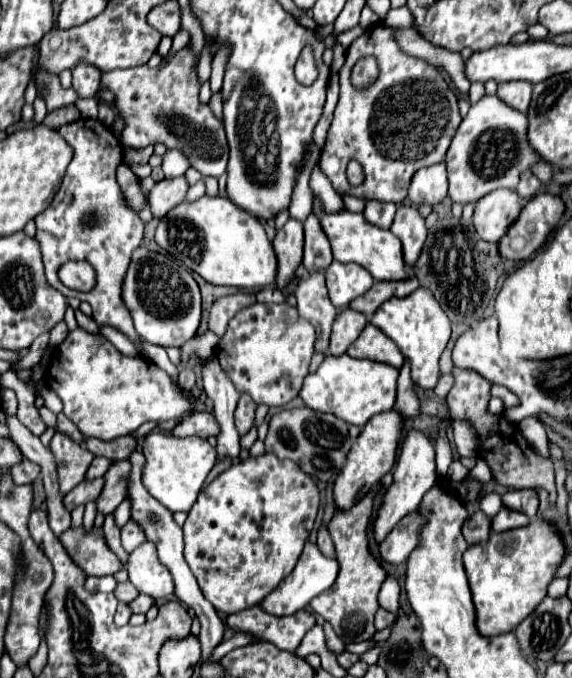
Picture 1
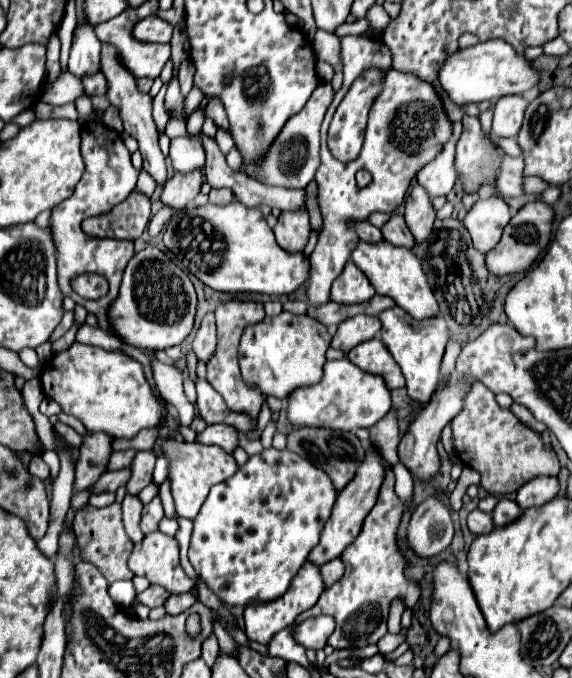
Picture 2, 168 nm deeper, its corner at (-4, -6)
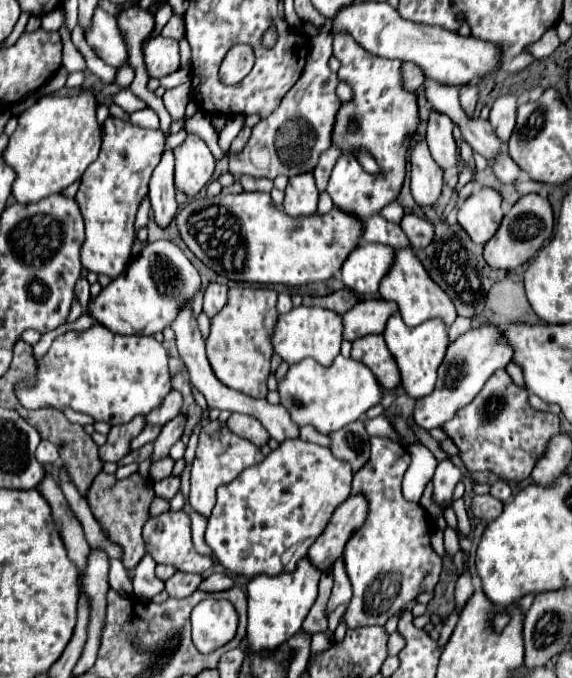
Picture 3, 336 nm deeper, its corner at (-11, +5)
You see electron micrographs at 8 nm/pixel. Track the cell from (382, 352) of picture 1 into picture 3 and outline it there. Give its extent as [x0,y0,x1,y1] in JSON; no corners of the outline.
[352,335,400,389]

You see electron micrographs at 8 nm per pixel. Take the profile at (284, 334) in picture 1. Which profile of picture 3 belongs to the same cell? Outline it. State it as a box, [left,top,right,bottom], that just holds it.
[274,307,342,365]

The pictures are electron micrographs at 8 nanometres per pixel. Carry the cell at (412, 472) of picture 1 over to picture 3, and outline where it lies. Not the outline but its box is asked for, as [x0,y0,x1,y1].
[414,323,514,431]

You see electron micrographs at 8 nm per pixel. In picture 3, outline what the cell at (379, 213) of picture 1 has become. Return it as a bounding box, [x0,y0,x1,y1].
[400,213,434,249]

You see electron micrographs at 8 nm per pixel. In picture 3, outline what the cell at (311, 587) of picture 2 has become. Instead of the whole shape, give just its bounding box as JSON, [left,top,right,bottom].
[246,559,320,653]

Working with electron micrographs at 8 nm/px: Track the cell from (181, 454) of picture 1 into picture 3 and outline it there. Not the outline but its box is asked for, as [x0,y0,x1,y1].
[188,421,264,519]

